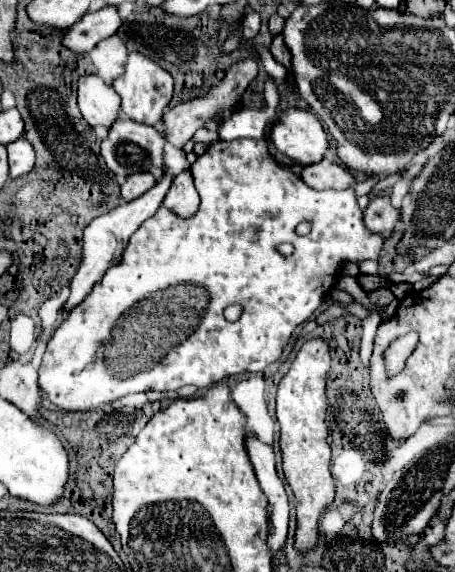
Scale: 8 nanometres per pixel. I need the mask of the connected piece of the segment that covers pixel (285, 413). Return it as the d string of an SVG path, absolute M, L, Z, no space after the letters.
M323 338L307 340L297 352L289 372L279 382L277 390L277 420L281 426L281 450L283 450L283 472L297 498L297 532L295 546L301 552L311 550L317 544L317 522L327 504L335 498L335 480L329 472L331 448L327 444L327 396L325 382L329 378L329 348Z

